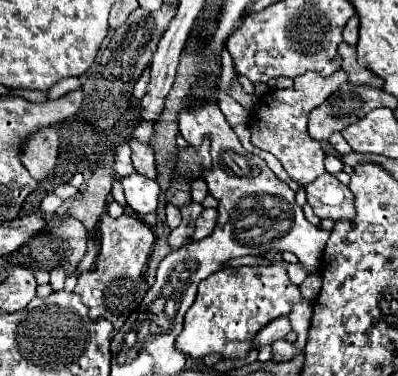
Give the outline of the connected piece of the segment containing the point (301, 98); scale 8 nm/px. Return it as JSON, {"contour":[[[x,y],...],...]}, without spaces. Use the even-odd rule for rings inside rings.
{"contour":[[[338,70],[336,74],[322,78],[316,72],[306,72],[294,80],[292,88],[286,90],[270,90],[258,104],[254,118],[250,120],[252,130],[252,144],[260,150],[272,152],[288,172],[288,176],[300,186],[308,186],[314,182],[320,174],[324,174],[324,150],[320,142],[312,140],[306,132],[308,114],[312,108],[320,106],[332,92],[336,92],[344,82],[348,80],[348,74],[344,70]]]}

